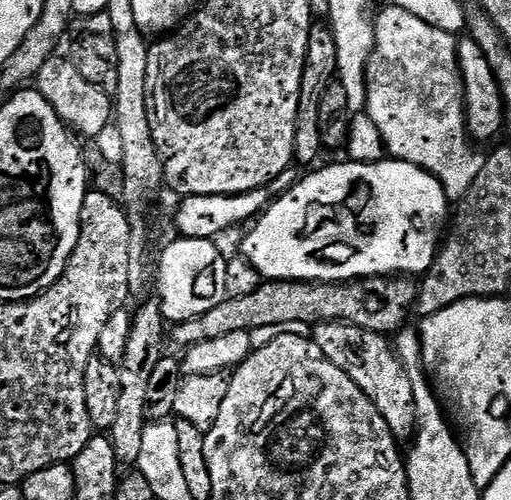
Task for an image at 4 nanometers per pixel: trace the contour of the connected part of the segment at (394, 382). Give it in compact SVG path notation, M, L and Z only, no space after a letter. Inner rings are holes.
M322 321L316 324L312 331L312 341L315 345L319 345L319 349L323 349L323 357L327 357L331 365L339 365L339 369L343 369L343 373L347 373L347 377L351 377L351 381L355 381L359 389L363 389L367 401L371 401L371 405L379 409L383 421L387 421L387 425L393 431L394 439L412 440L417 426L413 392L415 379L414 376L409 376L412 374L401 362L394 344L386 336L374 331L364 331L355 325L336 321Z

